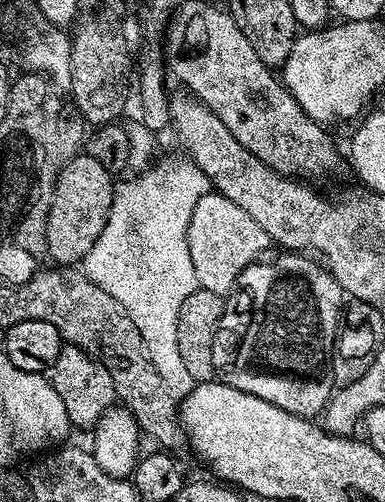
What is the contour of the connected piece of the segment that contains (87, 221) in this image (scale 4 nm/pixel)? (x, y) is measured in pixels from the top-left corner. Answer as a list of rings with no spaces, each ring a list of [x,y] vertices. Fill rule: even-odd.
[[[86,152],[80,156],[79,161],[65,166],[57,176],[59,192],[56,194],[56,207],[47,217],[45,236],[47,237],[47,254],[52,263],[63,268],[71,268],[82,263],[83,257],[97,244],[97,236],[105,228],[109,220],[109,208],[113,204],[115,195],[115,182],[112,171],[105,168],[98,160],[93,160]]]

